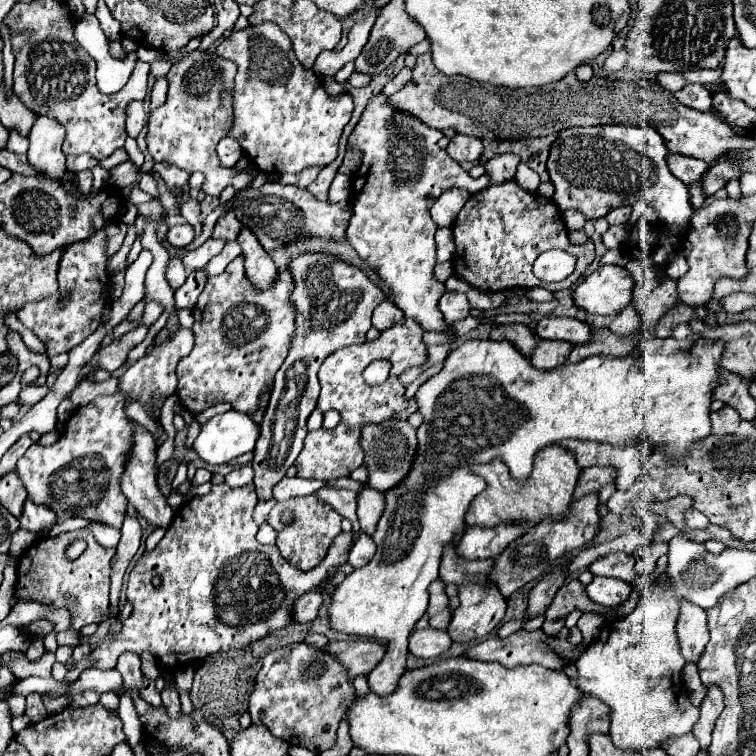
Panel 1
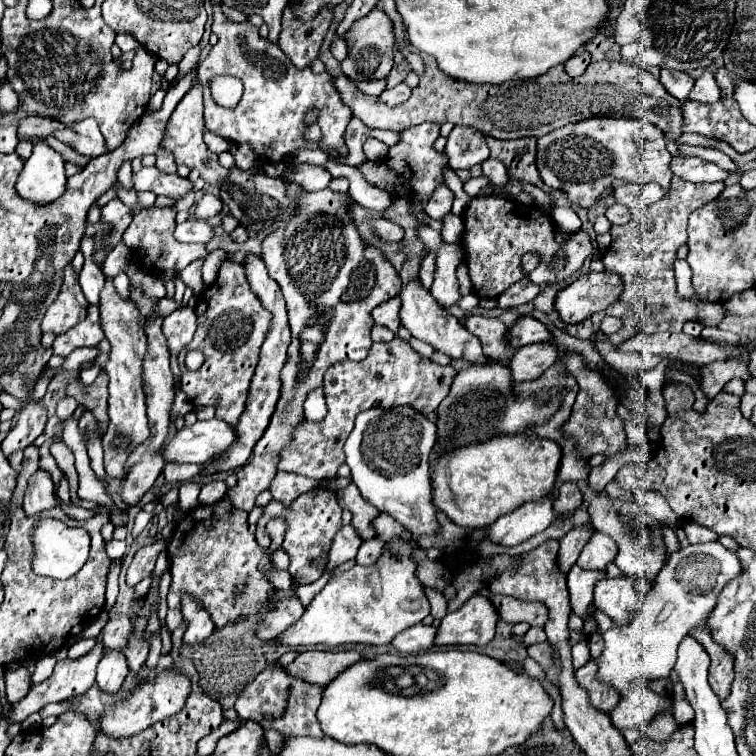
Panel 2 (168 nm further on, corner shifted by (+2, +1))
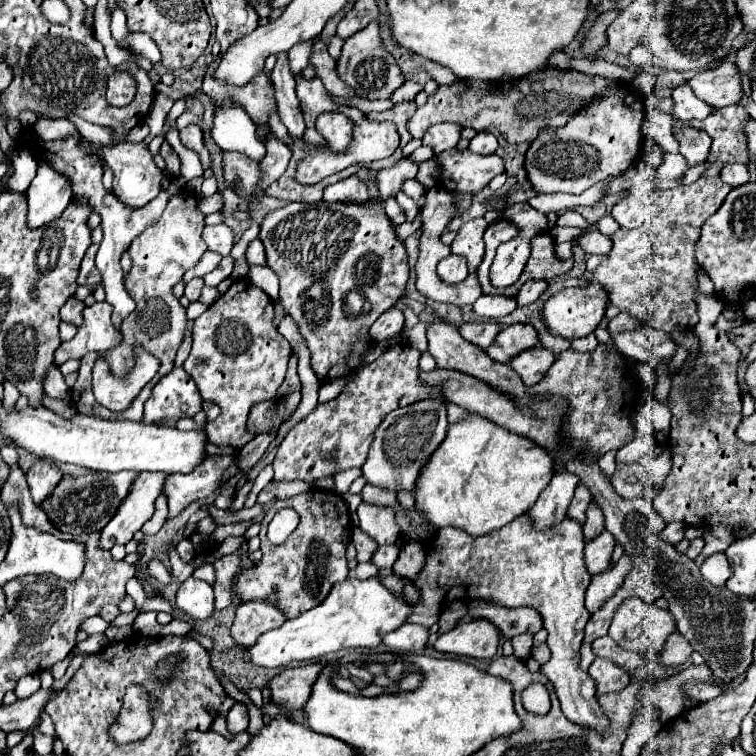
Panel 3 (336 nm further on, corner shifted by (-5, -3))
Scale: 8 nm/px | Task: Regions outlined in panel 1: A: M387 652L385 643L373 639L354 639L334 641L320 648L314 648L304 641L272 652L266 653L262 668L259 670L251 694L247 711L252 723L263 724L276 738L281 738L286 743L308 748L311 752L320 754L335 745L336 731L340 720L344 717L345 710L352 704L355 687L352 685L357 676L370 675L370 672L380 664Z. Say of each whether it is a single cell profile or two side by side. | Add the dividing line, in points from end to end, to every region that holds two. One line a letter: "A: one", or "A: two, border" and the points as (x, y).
A: two, border (320, 649), (332, 656), (344, 668), (345, 675), (351, 683)

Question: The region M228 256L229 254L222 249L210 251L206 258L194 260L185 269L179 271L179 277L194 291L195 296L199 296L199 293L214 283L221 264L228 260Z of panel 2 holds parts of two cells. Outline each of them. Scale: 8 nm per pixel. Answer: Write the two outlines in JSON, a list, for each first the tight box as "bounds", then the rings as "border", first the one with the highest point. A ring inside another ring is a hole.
[{"bounds":[201,249,229,288],"border":[[[216,249],[215,251],[210,251],[206,258],[203,258],[204,264],[201,269],[202,280],[204,282],[205,288],[214,283],[219,273],[219,268],[223,261],[228,260],[229,254],[222,249]]]},{"bounds":[179,258,205,296],"border":[[[203,258],[197,259],[189,263],[185,269],[179,271],[180,279],[182,279],[182,282],[184,282],[187,287],[190,287],[190,289],[194,291],[195,296],[199,296],[199,293],[202,293],[205,289],[201,274],[203,264]]]}]

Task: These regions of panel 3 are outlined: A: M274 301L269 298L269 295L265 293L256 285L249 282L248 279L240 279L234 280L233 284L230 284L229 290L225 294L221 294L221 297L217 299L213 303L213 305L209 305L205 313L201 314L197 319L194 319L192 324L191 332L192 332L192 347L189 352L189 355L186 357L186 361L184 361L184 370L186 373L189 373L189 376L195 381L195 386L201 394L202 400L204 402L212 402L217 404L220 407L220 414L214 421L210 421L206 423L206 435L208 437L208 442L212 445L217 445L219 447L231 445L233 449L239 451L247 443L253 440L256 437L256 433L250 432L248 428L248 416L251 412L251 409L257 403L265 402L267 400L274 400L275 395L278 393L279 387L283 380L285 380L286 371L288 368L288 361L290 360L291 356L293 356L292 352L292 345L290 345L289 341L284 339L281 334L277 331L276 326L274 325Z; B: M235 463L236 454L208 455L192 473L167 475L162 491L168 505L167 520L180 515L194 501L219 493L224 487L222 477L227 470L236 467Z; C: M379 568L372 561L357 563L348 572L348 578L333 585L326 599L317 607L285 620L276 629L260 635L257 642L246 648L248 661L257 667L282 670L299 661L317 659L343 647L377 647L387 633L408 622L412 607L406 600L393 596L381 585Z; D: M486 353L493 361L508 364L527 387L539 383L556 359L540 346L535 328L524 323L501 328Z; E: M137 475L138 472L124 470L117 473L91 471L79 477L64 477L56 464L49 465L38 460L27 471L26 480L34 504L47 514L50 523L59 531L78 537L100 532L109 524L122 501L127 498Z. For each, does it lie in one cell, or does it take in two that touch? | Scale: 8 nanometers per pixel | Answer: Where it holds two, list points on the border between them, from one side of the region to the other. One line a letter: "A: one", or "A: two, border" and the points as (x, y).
A: one
B: one
C: two, border (378, 576), (374, 575), (363, 580), (356, 577), (348, 578)
D: two, border (538, 344), (522, 350), (508, 363)
E: two, border (63, 476), (51, 491), (39, 505)

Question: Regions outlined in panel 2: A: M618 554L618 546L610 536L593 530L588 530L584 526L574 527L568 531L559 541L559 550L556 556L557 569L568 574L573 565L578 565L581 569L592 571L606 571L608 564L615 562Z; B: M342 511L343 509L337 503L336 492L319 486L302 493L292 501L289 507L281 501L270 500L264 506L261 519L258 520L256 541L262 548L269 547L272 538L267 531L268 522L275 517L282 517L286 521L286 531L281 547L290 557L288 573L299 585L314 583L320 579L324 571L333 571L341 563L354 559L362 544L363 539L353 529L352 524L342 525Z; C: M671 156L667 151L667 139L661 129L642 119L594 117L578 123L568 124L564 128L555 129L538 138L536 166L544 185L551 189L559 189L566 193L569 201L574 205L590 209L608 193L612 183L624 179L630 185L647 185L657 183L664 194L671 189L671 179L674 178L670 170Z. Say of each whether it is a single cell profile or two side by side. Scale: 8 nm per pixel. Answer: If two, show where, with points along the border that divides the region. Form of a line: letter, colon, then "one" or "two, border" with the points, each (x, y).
A: two, border (594, 531), (581, 548), (575, 564)
B: two, border (343, 526), (333, 535), (326, 551), (325, 570)
C: one

